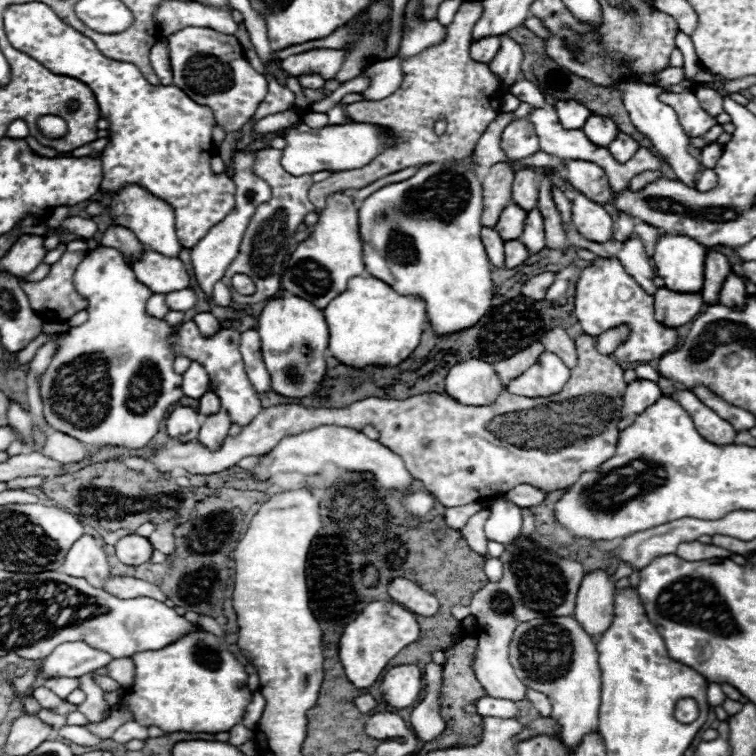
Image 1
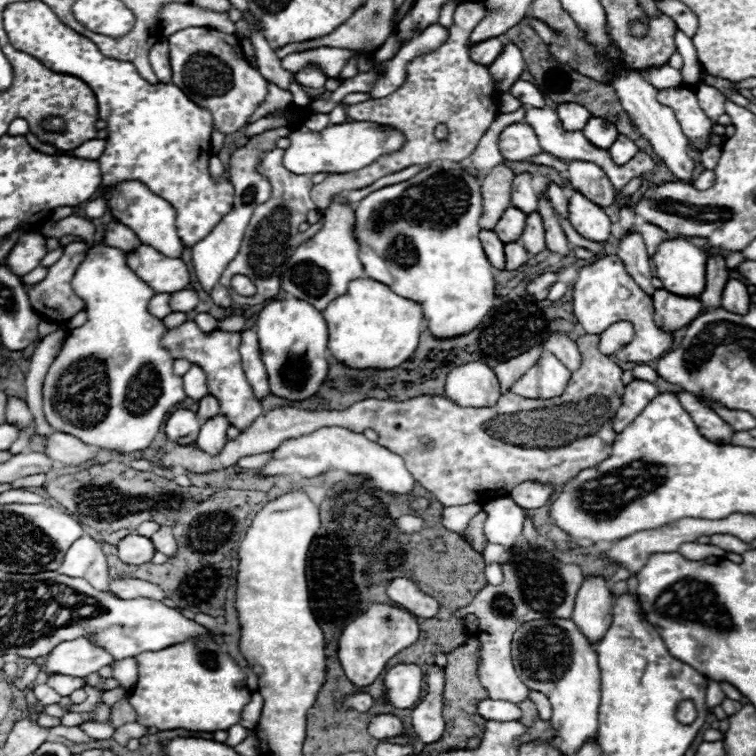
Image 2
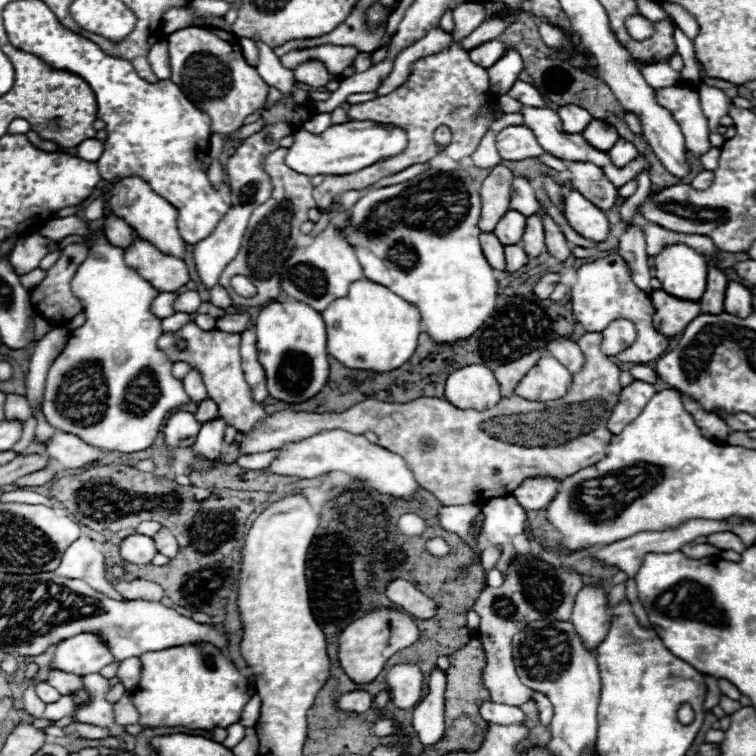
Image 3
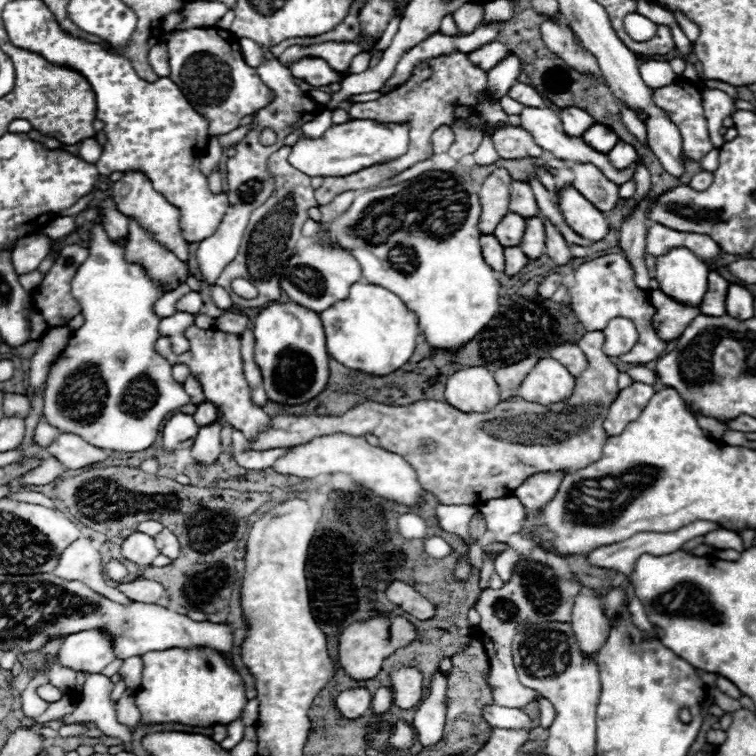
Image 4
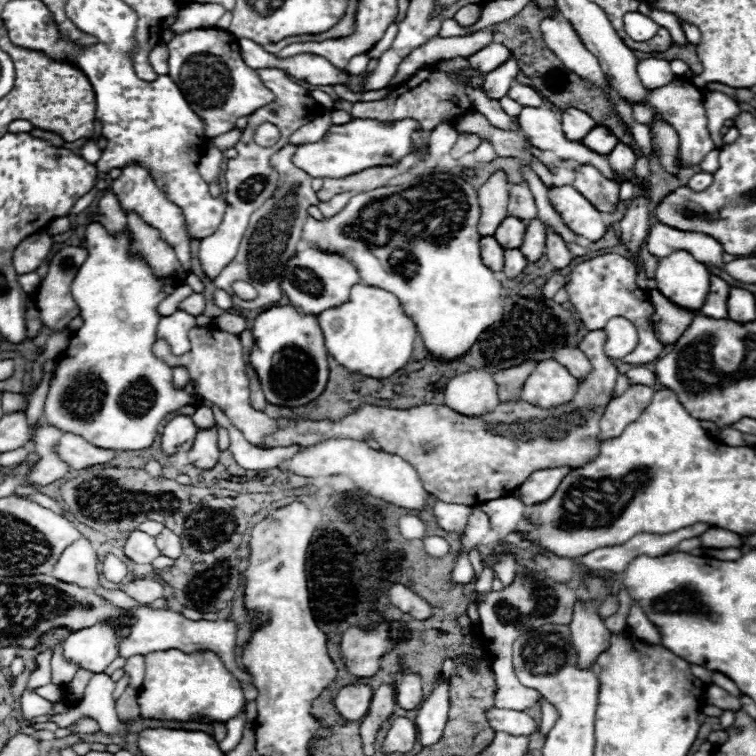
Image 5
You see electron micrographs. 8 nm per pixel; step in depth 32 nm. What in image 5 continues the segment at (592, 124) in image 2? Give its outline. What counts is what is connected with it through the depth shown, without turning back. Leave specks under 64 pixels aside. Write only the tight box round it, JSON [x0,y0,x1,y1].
[584,126,618,156]

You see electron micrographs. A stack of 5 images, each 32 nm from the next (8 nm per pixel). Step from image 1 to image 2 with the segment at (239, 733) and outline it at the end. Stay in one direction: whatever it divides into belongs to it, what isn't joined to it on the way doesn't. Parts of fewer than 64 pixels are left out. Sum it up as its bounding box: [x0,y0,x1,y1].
[224,724,246,746]

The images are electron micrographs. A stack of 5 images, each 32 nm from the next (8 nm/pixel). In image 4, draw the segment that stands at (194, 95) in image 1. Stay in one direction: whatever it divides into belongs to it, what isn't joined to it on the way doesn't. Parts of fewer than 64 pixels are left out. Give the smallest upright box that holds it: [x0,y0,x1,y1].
[168,28,270,136]

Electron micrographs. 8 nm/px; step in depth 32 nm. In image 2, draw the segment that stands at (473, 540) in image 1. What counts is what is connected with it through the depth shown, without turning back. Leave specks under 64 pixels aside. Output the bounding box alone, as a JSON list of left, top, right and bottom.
[466,512,486,552]

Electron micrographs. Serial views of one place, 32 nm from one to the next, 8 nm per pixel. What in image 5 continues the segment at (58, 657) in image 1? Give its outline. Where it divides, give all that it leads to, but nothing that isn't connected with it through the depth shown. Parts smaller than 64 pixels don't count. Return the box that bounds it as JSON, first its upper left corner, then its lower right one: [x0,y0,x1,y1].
[64,616,134,672]

